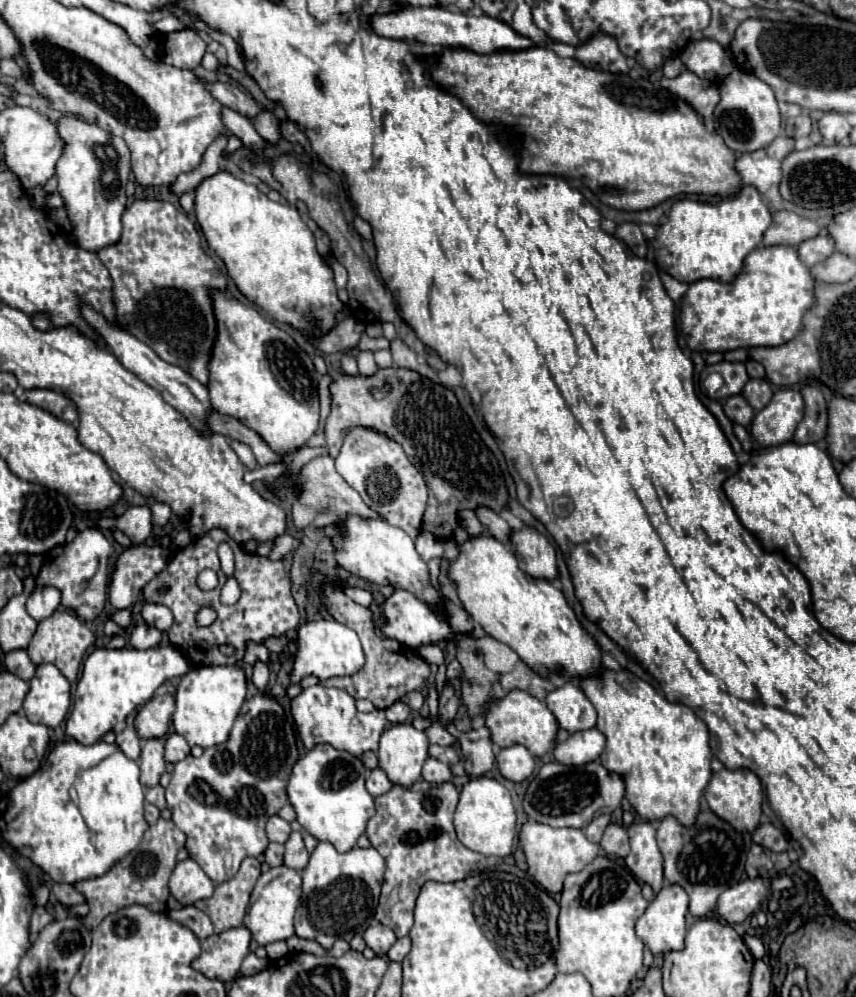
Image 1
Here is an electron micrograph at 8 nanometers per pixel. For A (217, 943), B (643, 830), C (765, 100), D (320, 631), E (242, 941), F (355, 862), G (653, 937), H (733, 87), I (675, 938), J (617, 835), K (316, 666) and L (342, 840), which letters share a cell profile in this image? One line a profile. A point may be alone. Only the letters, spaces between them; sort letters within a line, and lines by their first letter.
A E
B
C H
D K
F
G I
J
L

